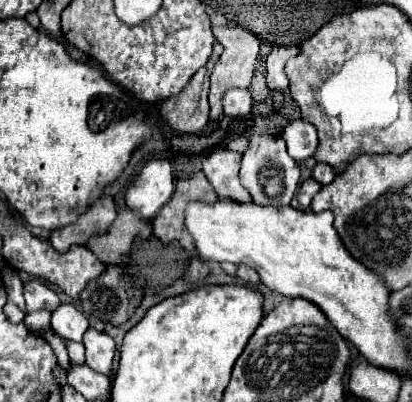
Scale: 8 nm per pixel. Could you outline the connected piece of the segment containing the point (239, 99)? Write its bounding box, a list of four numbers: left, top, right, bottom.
[223,88,251,116]

